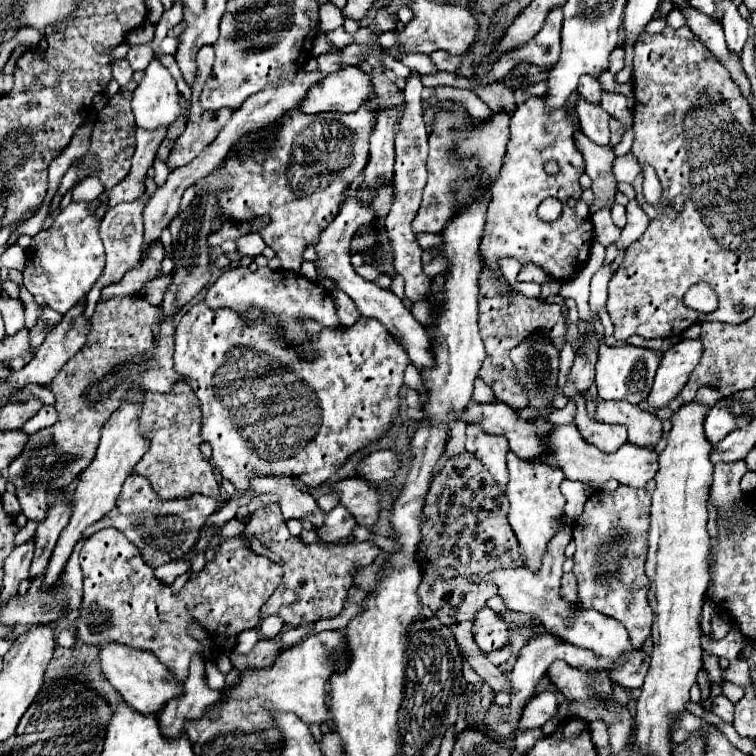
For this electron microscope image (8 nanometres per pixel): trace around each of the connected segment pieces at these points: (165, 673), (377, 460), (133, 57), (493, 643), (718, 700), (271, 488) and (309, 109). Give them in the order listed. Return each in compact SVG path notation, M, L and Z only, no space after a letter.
M109 643L101 649L101 669L111 685L123 695L123 699L143 715L157 715L171 699L183 695L183 683L179 683L169 669L149 651L135 651L131 647Z
M375 451L361 461L359 477L369 479L373 483L387 481L387 479L395 477L399 463L401 463L401 459L395 451Z
M149 45L131 47L131 51L127 55L127 61L133 71L145 71L145 67L151 63L151 59L153 59L153 49Z
M483 607L475 613L473 619L473 639L483 651L495 651L501 649L509 639L509 627L507 623L489 607Z
M713 697L711 699L711 711L717 713L723 721L731 723L733 721L733 703L727 697Z
M253 477L251 491L245 495L235 493L231 501L223 507L227 513L237 511L239 507L247 505L251 499L261 495L277 495L281 499L281 511L285 521L289 519L309 519L313 523L313 529L323 527L325 523L325 511L319 509L313 495L307 491L301 491L295 487L295 479L291 477Z
M347 67L339 73L327 75L323 81L313 85L303 99L303 113L353 113L365 101L371 99L371 109L379 109L377 91L367 73L359 67Z

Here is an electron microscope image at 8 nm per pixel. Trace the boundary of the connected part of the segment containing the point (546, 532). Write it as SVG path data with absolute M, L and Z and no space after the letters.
M513 453L507 455L507 467L509 467L507 497L511 503L509 523L511 523L511 529L517 537L517 541L519 541L519 553L523 559L523 567L527 567L531 571L539 571L547 543L557 533L559 519L563 515L565 497L561 495L559 485L565 479L565 475L563 475L563 471L559 471L547 463L521 461Z

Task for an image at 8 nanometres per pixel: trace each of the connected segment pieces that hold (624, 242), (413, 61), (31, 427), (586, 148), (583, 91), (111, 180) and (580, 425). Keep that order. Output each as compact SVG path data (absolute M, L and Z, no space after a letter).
M635 199L629 201L627 203L627 225L621 231L621 239L617 239L615 247L617 249L625 249L633 241L637 241L643 235L643 231L647 229L647 225L649 225L649 217L643 213L639 203Z
M407 54L401 58L401 62L405 63L409 69L419 71L421 75L427 75L427 73L437 73L437 71L435 71L435 67L431 67L431 59L427 59L427 54Z
M45 405L43 411L39 411L39 415L31 417L31 419L23 425L23 431L29 433L29 435L33 435L33 433L37 433L39 429L45 429L45 427L55 425L55 423L57 423L57 409L51 407L51 405Z
M581 129L575 131L575 145L585 159L585 165L587 165L585 173L593 181L591 189L593 189L595 201L591 205L591 213L599 211L601 207L611 207L611 203L615 201L615 175L613 175L615 153L613 149L595 145L591 139L587 139L587 135Z
M583 75L577 91L579 91L579 95L581 95L585 101L599 105L599 95L601 95L601 93L599 93L599 81L591 79L589 75Z
M135 81L121 87L119 93L115 97L111 97L109 103L103 107L103 111L97 115L97 123L93 127L91 149L87 151L87 155L95 155L99 159L101 169L91 171L91 175L99 177L105 187L117 185L131 169L131 157L135 153L135 119L133 119L133 113L131 113L131 97L133 97L135 89L137 89Z
M565 385L563 387L565 397L569 397L571 401L575 401L577 405L577 413L575 413L575 425L581 433L581 437L599 447L601 451L617 451L617 447L621 447L627 441L627 429L625 427L617 427L617 425L607 425L607 423L599 423L595 419L591 419L585 411L585 393L579 391L573 385Z

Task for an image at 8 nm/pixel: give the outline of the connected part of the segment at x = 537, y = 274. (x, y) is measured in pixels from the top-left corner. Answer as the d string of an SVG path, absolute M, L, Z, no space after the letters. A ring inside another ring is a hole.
M525 265L525 267L521 267L521 271L519 271L519 275L517 275L517 281L531 281L531 283L543 285L543 283L551 281L551 277L545 275L545 271L541 271L541 269L535 267L535 265Z

